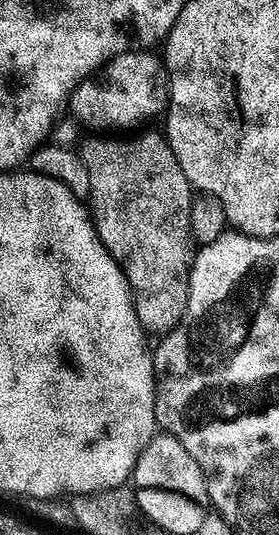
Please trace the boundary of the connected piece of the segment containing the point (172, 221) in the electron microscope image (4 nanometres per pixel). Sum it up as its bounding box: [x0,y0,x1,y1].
[79,131,195,333]

